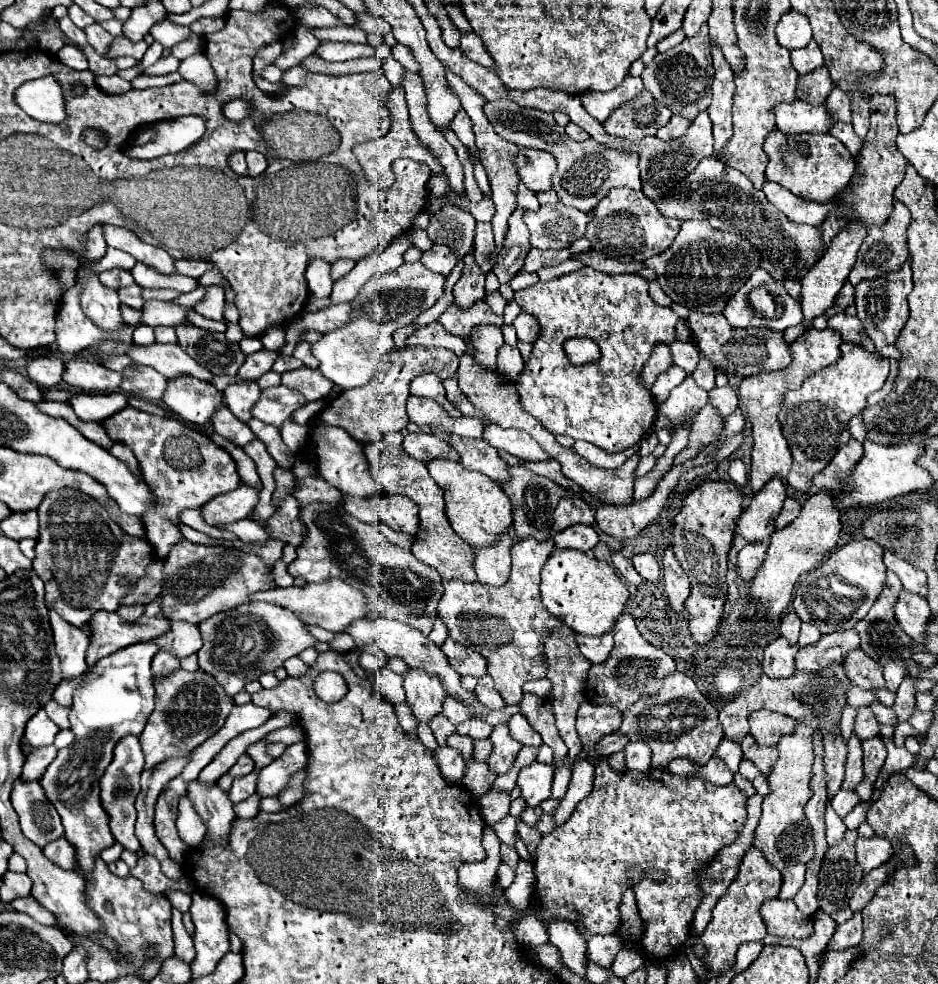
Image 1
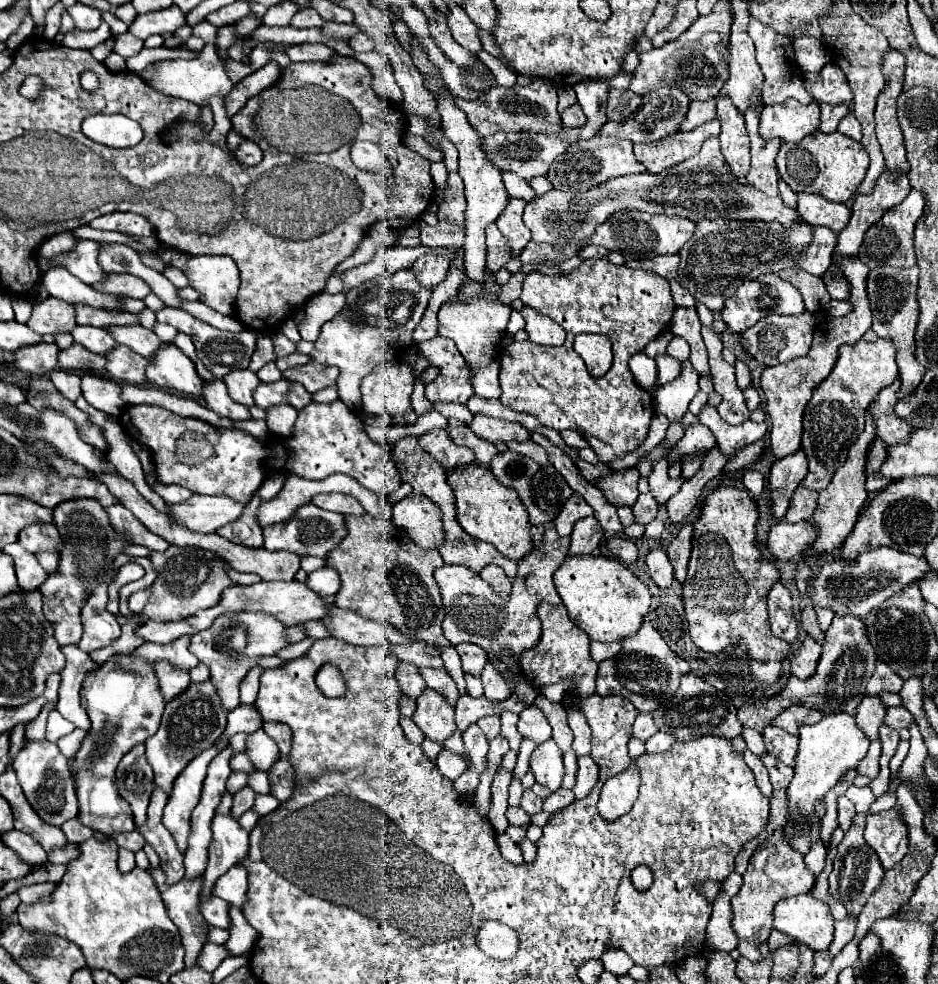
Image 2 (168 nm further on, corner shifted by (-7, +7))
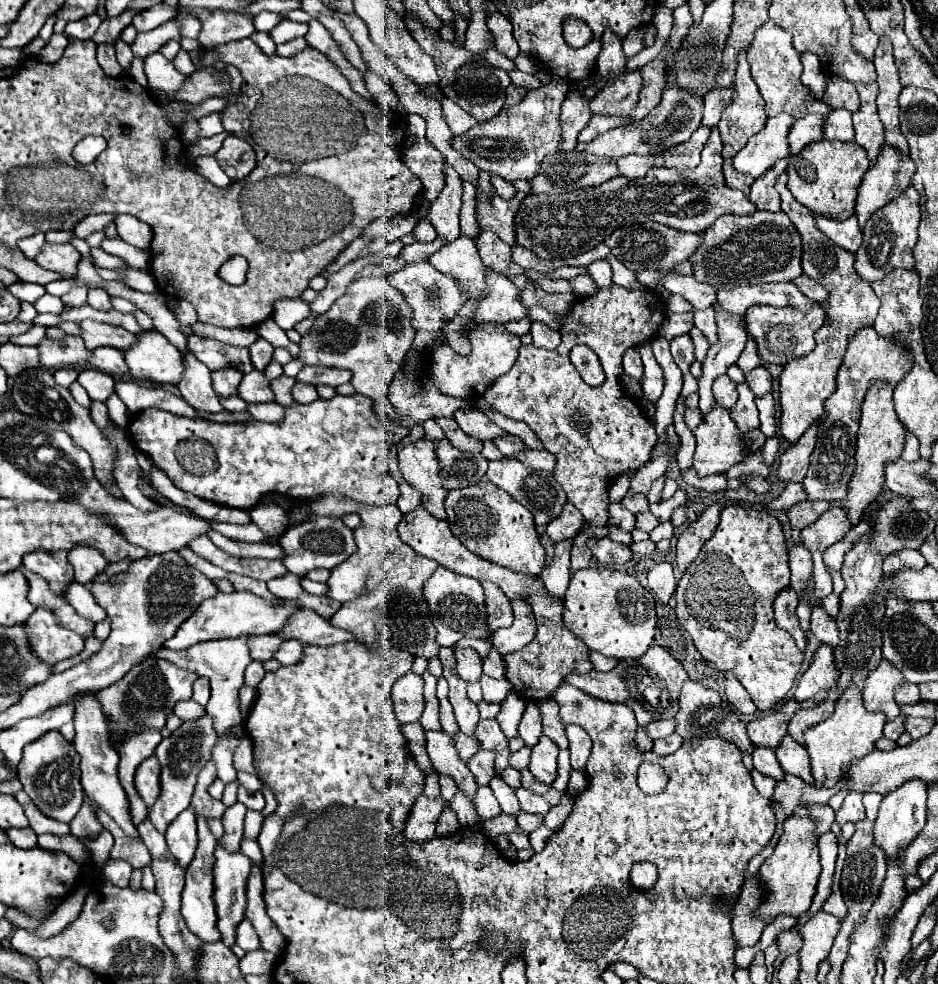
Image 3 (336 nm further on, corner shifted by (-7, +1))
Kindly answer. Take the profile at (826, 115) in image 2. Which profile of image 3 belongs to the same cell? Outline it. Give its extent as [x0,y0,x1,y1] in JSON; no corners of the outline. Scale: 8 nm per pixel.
[790,115,826,155]

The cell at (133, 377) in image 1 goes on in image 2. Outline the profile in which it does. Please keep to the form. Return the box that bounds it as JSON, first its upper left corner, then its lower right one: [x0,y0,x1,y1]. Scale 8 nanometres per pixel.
[106,345,148,385]

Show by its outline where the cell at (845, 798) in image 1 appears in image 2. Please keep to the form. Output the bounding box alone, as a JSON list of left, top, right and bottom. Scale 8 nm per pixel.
[846,785,876,813]

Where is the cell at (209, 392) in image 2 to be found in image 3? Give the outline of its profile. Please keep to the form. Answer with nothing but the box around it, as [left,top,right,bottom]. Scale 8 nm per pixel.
[178,355,224,413]

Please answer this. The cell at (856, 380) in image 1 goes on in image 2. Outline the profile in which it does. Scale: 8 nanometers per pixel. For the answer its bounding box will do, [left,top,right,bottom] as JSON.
[802,329,896,491]

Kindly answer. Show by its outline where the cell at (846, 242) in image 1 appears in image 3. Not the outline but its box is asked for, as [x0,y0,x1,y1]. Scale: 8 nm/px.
[856,145,914,229]

